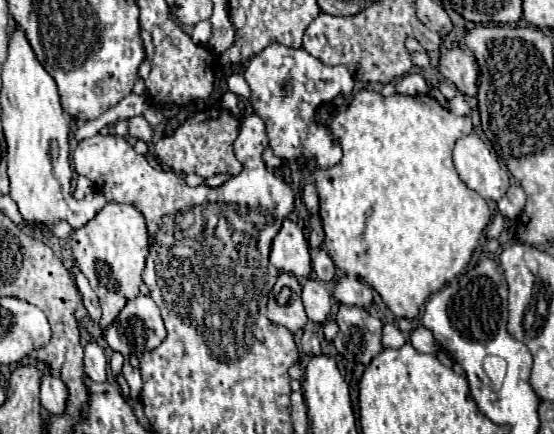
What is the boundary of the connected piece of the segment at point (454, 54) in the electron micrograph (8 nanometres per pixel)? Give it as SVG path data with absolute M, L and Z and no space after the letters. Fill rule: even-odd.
M466 47L444 49L440 53L440 59L438 59L438 69L464 95L468 95L468 97L478 95L480 67L478 67L478 61L476 61L476 57L472 55L470 49L466 49Z

